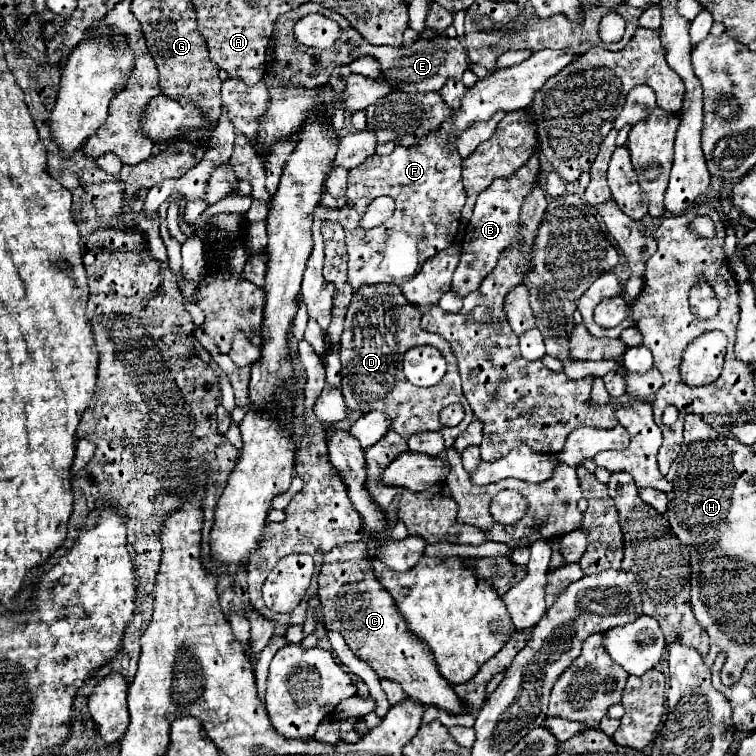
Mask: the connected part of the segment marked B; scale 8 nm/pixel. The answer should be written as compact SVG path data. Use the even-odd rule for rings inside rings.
M538 154L532 156L524 166L520 166L510 178L496 178L476 200L474 214L466 226L464 234L464 244L462 244L462 254L460 262L454 270L452 278L452 290L458 296L466 296L474 292L480 282L492 272L492 268L498 262L498 254L518 238L518 212L520 204L526 198L526 194L532 190L532 184L540 172L540 160Z

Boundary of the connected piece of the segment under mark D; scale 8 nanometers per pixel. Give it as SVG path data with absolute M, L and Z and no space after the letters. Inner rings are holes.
M376 284L376 286L362 286L346 312L344 320L344 332L340 340L340 360L342 360L342 396L350 410L358 412L372 412L380 410L390 418L390 428L398 432L400 436L414 436L418 432L430 432L440 430L446 446L454 444L456 436L466 430L466 426L472 422L474 412L468 404L468 400L462 394L460 388L460 374L456 366L456 358L450 350L450 344L438 336L430 334L420 328L422 314L418 310L408 310L410 306L404 296L400 294L398 286L388 284ZM430 344L438 348L448 364L448 370L444 378L430 388L420 388L404 378L402 372L402 356L412 346L424 346ZM448 404L462 404L464 406L464 420L460 426L448 428L440 426L440 410Z

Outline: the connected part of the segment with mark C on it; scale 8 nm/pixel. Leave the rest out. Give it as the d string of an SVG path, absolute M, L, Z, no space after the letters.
M364 542L334 548L324 556L318 576L318 596L324 606L326 628L340 630L350 650L360 660L364 660L380 678L398 682L414 702L432 704L450 714L462 714L464 702L456 696L452 684L436 672L436 662L432 660L428 646L408 630L392 596L376 580L368 556L368 546Z

